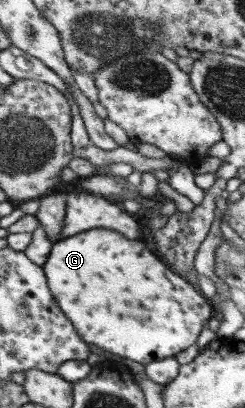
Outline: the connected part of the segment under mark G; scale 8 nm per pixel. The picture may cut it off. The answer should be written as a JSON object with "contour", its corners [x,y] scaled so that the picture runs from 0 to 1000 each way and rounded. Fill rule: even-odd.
{"contour":[[[367,561],[367,566],[310,571],[310,576],[294,576],[294,581],[269,581],[269,586],[245,586],[220,593],[167,657],[229,750],[237,750],[245,765],[310,806],[318,824],[351,841],[376,841],[376,846],[404,850],[420,860],[441,860],[441,865],[457,870],[482,870],[486,877],[506,875],[506,880],[522,880],[527,885],[555,885],[555,890],[580,895],[633,882],[694,875],[714,877],[731,860],[796,846],[800,826],[808,826],[824,811],[833,787],[865,772],[869,743],[853,740],[837,728],[816,728],[812,711],[800,701],[767,694],[747,679],[735,679],[731,672],[718,672],[657,635],[629,630],[580,596],[563,596],[563,591],[522,591],[522,586],[506,586],[490,571],[465,571],[465,566],[441,566],[441,561]]]}

